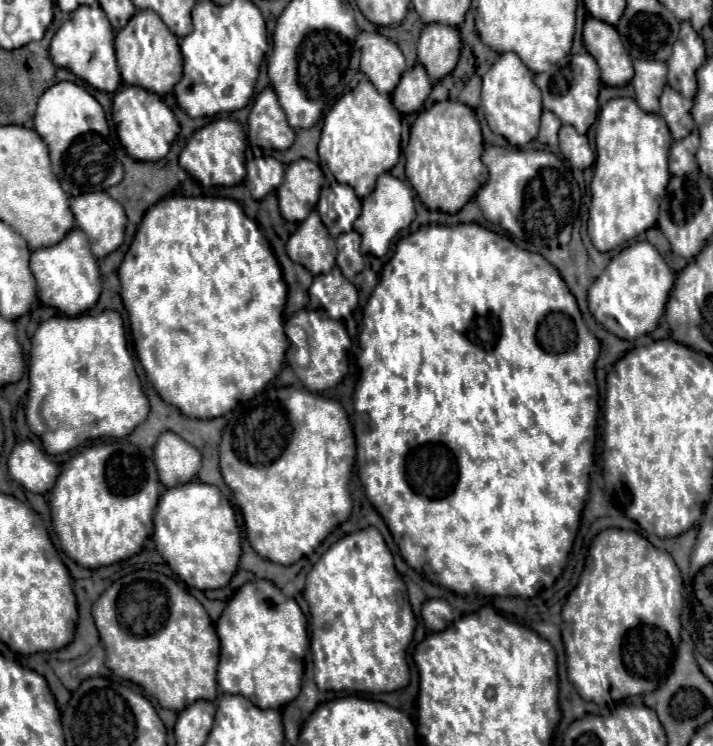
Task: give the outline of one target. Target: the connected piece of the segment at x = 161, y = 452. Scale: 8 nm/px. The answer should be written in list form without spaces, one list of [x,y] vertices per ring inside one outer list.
[[[164,432],[154,446],[154,464],[166,488],[186,484],[200,470],[200,452],[176,432]]]

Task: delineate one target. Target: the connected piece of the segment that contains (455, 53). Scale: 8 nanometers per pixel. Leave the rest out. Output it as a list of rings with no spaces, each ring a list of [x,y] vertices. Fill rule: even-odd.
[[[426,24],[418,38],[418,62],[426,68],[432,82],[450,74],[460,56],[458,28],[444,24]]]

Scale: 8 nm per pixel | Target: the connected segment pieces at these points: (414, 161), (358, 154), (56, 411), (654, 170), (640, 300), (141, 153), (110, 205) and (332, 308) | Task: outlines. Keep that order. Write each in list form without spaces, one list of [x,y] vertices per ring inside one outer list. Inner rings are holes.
[[[436,102],[428,110],[422,110],[416,118],[416,122],[410,128],[410,142],[404,150],[406,156],[406,176],[410,184],[414,186],[418,198],[430,208],[430,210],[442,210],[442,212],[458,212],[470,198],[474,198],[476,190],[486,182],[488,170],[482,164],[482,132],[480,124],[476,120],[476,114],[472,108],[468,108],[462,102]]]
[[[362,80],[324,116],[318,142],[319,165],[324,173],[332,175],[340,184],[352,186],[360,198],[366,198],[372,194],[376,178],[398,162],[400,132],[402,116],[392,106],[390,96],[376,92],[370,80]]]
[[[106,310],[96,316],[54,316],[42,322],[32,336],[28,378],[30,388],[26,404],[26,422],[28,428],[42,440],[42,446],[48,454],[68,452],[88,438],[128,436],[138,424],[148,418],[150,412],[150,402],[142,392],[134,360],[128,352],[124,322],[116,310]]]
[[[612,98],[600,110],[588,219],[588,234],[600,252],[608,252],[656,226],[658,198],[670,180],[670,144],[672,136],[664,118],[640,110],[632,98]]]
[[[642,240],[624,248],[618,256],[610,260],[602,276],[588,290],[588,308],[595,321],[622,340],[634,340],[642,334],[654,332],[664,306],[668,292],[674,284],[674,272],[666,266],[658,250]]]
[[[122,86],[112,100],[112,120],[118,130],[118,138],[126,152],[136,160],[156,162],[162,160],[180,132],[180,126],[172,114],[172,110],[162,102],[160,96],[148,92],[140,86]]]
[[[88,192],[72,198],[70,210],[76,218],[76,226],[86,232],[92,254],[104,258],[114,252],[126,230],[124,208],[106,192]]]
[[[334,266],[328,274],[314,278],[310,286],[310,306],[322,308],[330,318],[352,322],[352,310],[358,302],[358,290]]]

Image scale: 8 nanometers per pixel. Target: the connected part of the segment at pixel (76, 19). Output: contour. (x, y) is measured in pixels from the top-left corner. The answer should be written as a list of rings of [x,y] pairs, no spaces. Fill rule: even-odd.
[[[98,4],[80,6],[76,8],[76,12],[70,14],[70,18],[58,28],[52,38],[50,58],[56,66],[74,72],[78,78],[86,80],[96,90],[112,94],[120,88],[122,80],[114,56],[114,32],[108,24],[108,18],[104,16],[104,10]]]

